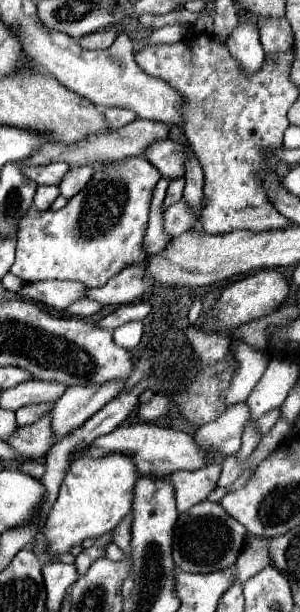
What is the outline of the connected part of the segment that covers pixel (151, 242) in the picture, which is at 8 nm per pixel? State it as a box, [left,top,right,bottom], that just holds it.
[146,177,170,255]

